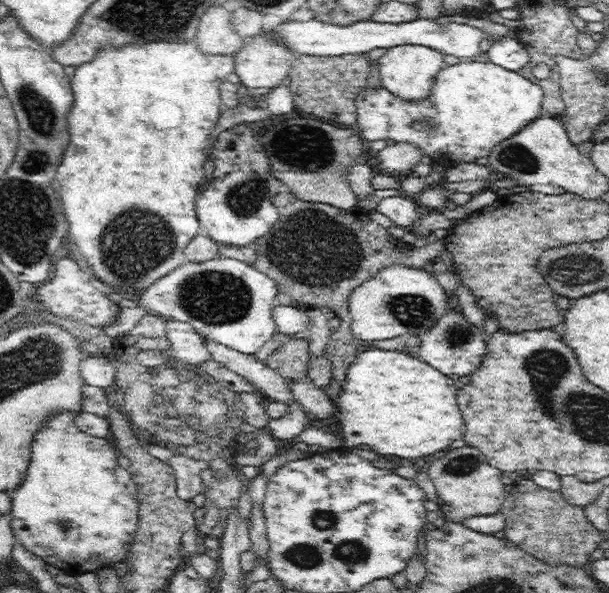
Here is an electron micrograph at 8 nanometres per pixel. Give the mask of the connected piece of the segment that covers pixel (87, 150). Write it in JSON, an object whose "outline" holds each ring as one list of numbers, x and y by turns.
{"outline":[[194,40,152,41,126,44,122,47,108,44,98,48,97,52,92,61,78,66,75,75,70,78,74,99,67,113,69,143,55,175,56,181,60,183,58,197,63,213,66,213,72,248,84,255,89,265,88,271,100,281,111,285,116,298,120,294,130,292,142,295,152,283,156,283,186,262,184,248,202,231,195,212,195,201,199,194,198,183,204,175,204,163,210,158,210,136,223,109,220,87,228,76,235,72,235,55,207,55]]}

